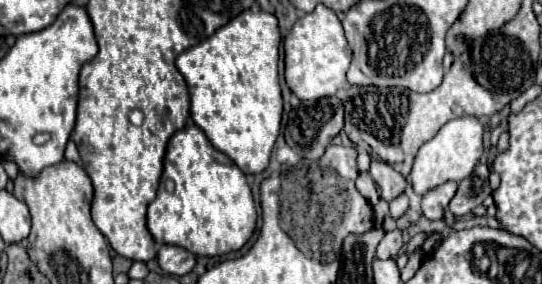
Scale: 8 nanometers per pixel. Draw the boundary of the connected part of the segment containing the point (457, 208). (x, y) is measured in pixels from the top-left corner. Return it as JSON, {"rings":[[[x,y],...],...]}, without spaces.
{"rings":[[[477,164],[473,174],[459,184],[457,194],[451,200],[451,204],[449,204],[449,212],[453,216],[457,216],[457,218],[465,216],[475,206],[479,206],[489,194],[491,194],[491,188],[489,188],[489,168],[485,164]]]}

